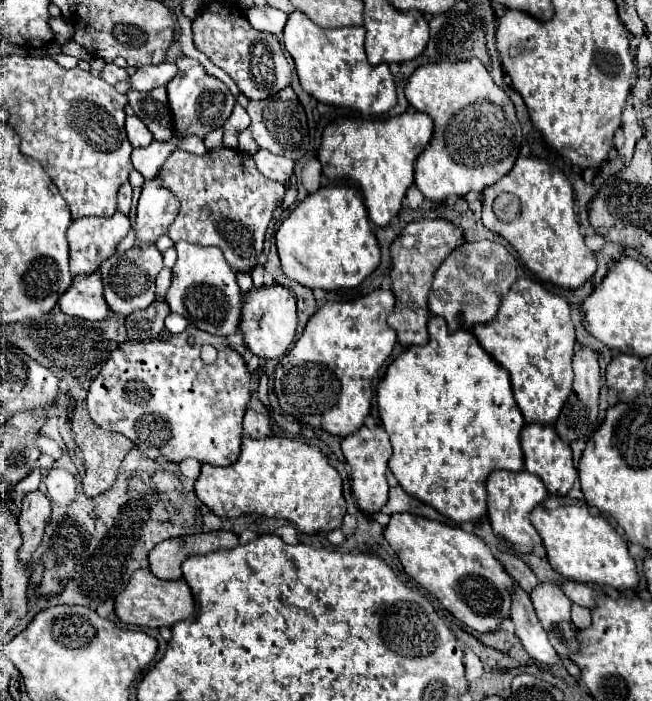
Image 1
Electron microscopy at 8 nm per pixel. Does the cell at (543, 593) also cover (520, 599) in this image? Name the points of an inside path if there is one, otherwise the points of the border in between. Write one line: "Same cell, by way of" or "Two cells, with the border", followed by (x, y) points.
Two cells, with the border (529, 594), (537, 617), (560, 658)

